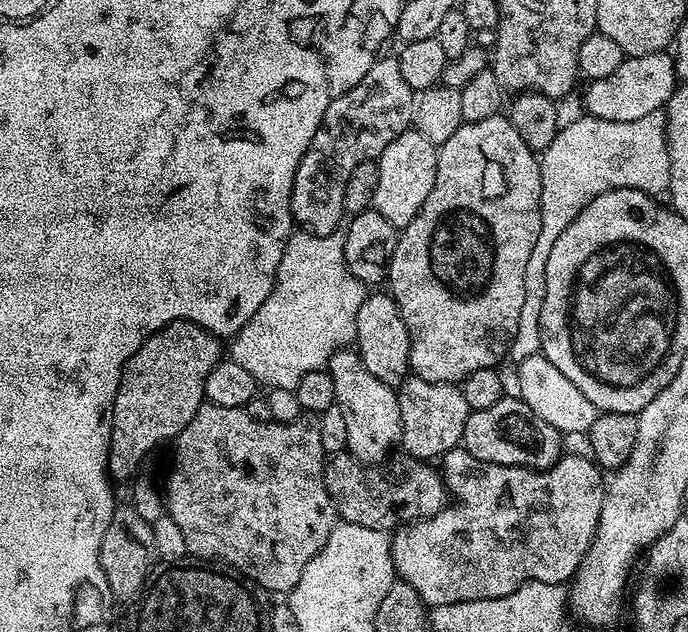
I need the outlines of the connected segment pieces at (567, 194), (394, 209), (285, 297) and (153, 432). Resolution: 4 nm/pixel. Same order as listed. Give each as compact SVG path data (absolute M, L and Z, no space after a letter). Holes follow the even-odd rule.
M663 111L646 114L634 122L610 122L597 116L580 114L577 120L563 125L554 142L539 153L542 178L542 230L538 242L526 262L524 301L516 331L515 347L531 349L532 339L542 332L542 302L546 298L546 262L552 259L554 242L570 222L574 222L586 205L598 194L615 188L633 188L639 192L660 194L667 189L670 178L668 138L664 135L666 116ZM660 192L660 193L656 193Z
M409 130L398 134L398 138L394 138L394 142L390 142L390 146L386 146L380 156L378 190L374 190L372 208L397 230L402 230L407 224L414 222L418 210L422 210L422 202L430 198L430 190L436 177L437 151L437 145L431 144L427 138L422 138L422 134L415 130Z
M303 230L293 231L288 238L288 245L284 247L282 254L282 262L278 262L278 270L276 271L276 281L270 290L270 298L266 298L266 302L262 302L262 306L258 306L258 314L254 314L254 318L250 318L250 322L246 322L246 326L242 326L242 330L231 341L232 352L230 359L238 362L238 366L244 367L248 373L256 379L257 385L269 388L291 388L293 390L298 386L298 382L308 372L319 372L327 369L328 360L334 353L347 349L356 338L356 319L358 318L358 310L362 306L366 295L366 286L358 278L354 278L354 274L350 274L350 270L346 266L346 258L344 257L344 237L340 234L331 236L311 236L309 232Z
M177 320L175 324L168 324L162 330L158 330L153 336L148 336L146 342L142 342L142 346L138 346L138 350L126 363L120 375L120 385L116 391L116 400L112 403L112 433L110 434L110 447L108 447L108 474L113 481L128 482L137 475L136 471L144 464L144 459L155 450L159 444L175 441L180 435L185 426L190 422L190 418L194 418L194 414L200 409L201 404L205 403L204 398L204 383L210 374L210 370L214 370L214 366L220 363L222 353L220 353L221 337L213 336L212 333L200 327L198 324L193 324L191 320Z

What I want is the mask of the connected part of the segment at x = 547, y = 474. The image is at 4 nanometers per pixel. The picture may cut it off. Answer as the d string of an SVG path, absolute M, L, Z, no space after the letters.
M461 446L443 456L442 464L451 503L438 514L395 529L390 536L397 577L414 586L425 605L447 608L450 602L467 604L513 595L529 582L560 586L563 580L571 581L592 544L602 514L606 476L595 460L564 454L554 466L533 470L482 462Z

